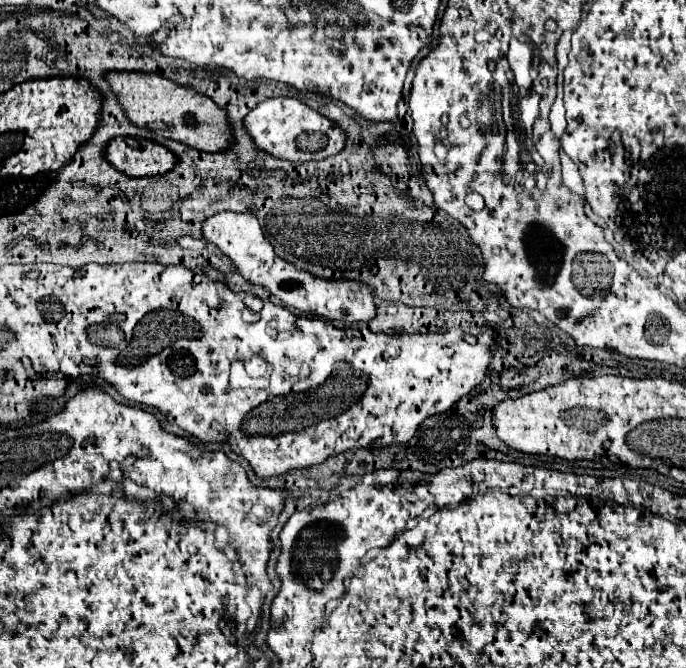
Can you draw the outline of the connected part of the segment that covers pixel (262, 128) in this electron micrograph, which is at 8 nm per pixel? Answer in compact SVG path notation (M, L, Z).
M266 99L252 109L244 119L246 129L252 133L256 145L266 153L288 161L320 161L336 155L346 145L346 131L332 123L328 117L316 113L298 99Z

